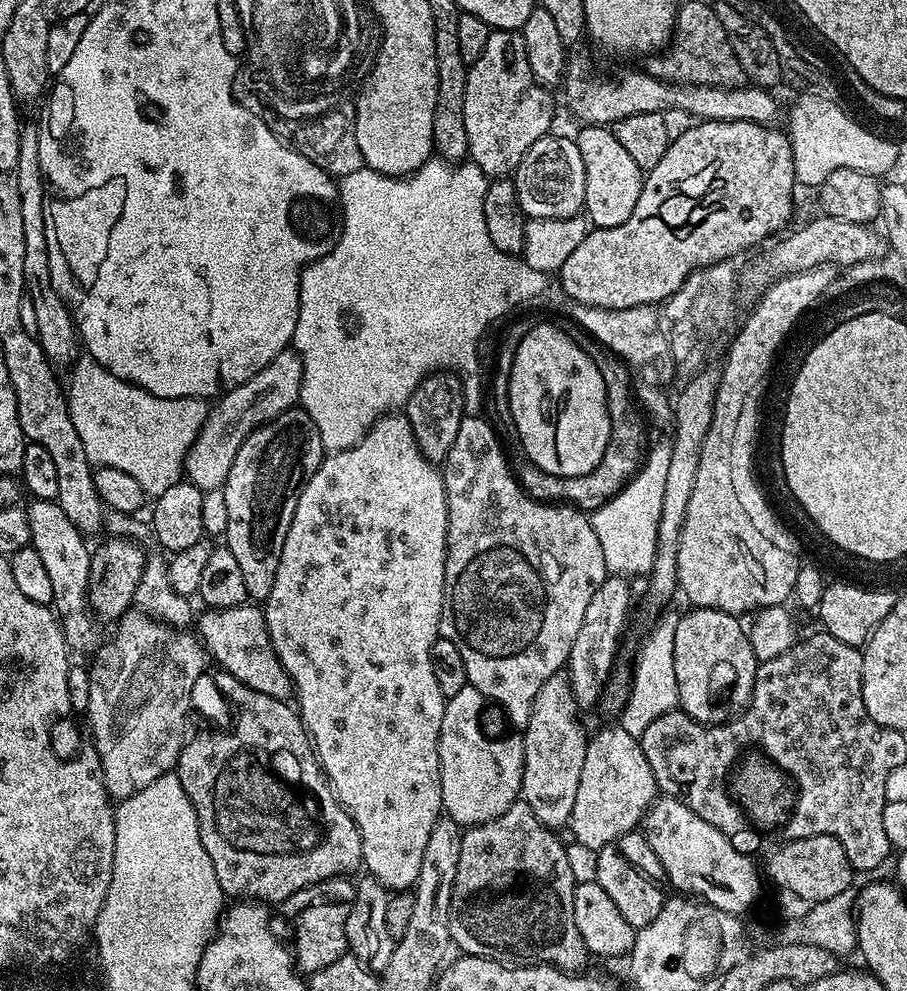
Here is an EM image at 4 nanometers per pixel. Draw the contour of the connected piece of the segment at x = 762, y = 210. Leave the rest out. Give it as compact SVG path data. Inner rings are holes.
M706 120L696 122L693 128L688 128L680 137L673 139L668 145L666 154L662 154L662 159L658 166L654 166L646 173L642 194L638 194L638 206L634 206L630 218L622 222L622 226L610 226L609 228L592 228L586 238L582 238L582 243L562 262L558 279L564 287L564 292L569 297L569 301L585 304L586 306L598 306L599 308L613 308L622 310L623 308L633 308L643 304L659 305L668 297L675 294L686 282L686 278L695 268L704 268L708 264L717 264L720 260L732 260L739 252L744 252L747 248L752 248L755 244L763 242L767 236L775 237L779 228L789 227L788 219L792 216L792 195L798 191L794 160L792 158L791 142L789 137L779 132L779 127L759 124L758 122L722 122L721 120Z

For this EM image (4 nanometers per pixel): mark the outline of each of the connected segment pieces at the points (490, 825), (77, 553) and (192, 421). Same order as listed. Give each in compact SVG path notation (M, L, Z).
M522 798L506 810L506 814L498 814L490 822L471 825L462 835L462 855L458 858L458 874L454 874L454 890L450 898L450 934L452 944L460 947L459 951L466 956L481 956L487 960L498 960L501 962L516 961L521 965L549 964L552 968L561 968L569 974L580 974L590 961L590 953L586 942L582 942L582 934L578 934L578 922L574 920L574 890L576 880L573 871L569 867L565 841L560 841L555 831L548 828L538 818L534 818L534 810L530 810L528 803Z
M33 499L31 503L32 508L29 507L27 509L30 532L32 534L30 546L34 550L38 550L39 556L42 557L42 563L45 564L46 571L48 571L50 583L54 589L52 604L54 605L54 611L57 617L62 621L64 641L68 644L69 649L71 649L73 653L92 651L92 653L95 653L97 649L101 647L102 639L100 640L100 628L96 625L97 617L90 611L88 602L90 562L92 561L90 544L88 548L87 542L84 541L87 540L85 533L80 532L78 526L74 526L74 522L70 522L70 518L66 518L66 510L62 510L62 506L56 500Z
M84 354L71 365L68 380L66 376L66 399L70 410L70 422L74 422L74 430L78 430L78 438L82 438L82 446L86 449L86 458L96 468L114 466L114 470L122 470L134 478L144 480L144 472L180 472L184 459L188 456L192 444L198 438L202 426L210 411L207 399L199 396L186 398L162 398L110 374L110 370L102 367L97 360Z

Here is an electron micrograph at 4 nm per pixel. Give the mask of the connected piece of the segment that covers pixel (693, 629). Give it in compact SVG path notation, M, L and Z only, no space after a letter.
M692 608L683 617L677 619L676 629L674 630L674 678L678 682L678 708L690 718L694 718L699 724L727 724L730 720L735 720L737 716L743 713L744 709L752 701L752 691L754 690L754 678L756 677L756 669L758 661L754 650L748 641L748 634L745 625L740 625L735 615L731 612L723 612L722 610L714 610L713 608Z

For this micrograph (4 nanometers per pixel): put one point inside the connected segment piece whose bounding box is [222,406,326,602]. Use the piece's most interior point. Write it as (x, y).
(275, 461)

